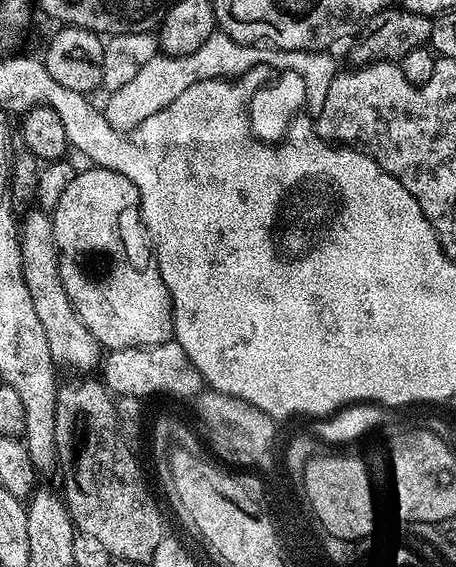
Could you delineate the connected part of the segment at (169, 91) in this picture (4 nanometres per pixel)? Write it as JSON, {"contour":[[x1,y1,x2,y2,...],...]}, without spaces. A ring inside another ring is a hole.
{"contour":[[216,30,210,37,206,37,204,42,198,49,194,49,194,53,186,53,185,55,166,55,158,53,150,61,146,61,146,65,142,65,140,72,127,83,122,85,122,89,111,92,107,96,108,107,107,114,120,131,129,131,138,125,142,125,142,121,146,121,146,117,154,117,154,113,158,113,158,109,166,109,166,105,170,105,170,101,174,101,183,93,184,90,190,89,190,85,194,85,198,81,206,81,207,79,232,79,240,77,236,75,244,75,251,67,277,67,277,72,293,71,301,74,305,79,306,89,308,90,307,106,313,107,313,112,319,113,323,109,326,102,326,95,330,90,330,83,334,81,338,66,336,59,332,56,331,50,322,51,277,51,276,48,267,45,253,45,251,43,239,43,234,41,234,37,230,37,225,31]]}

